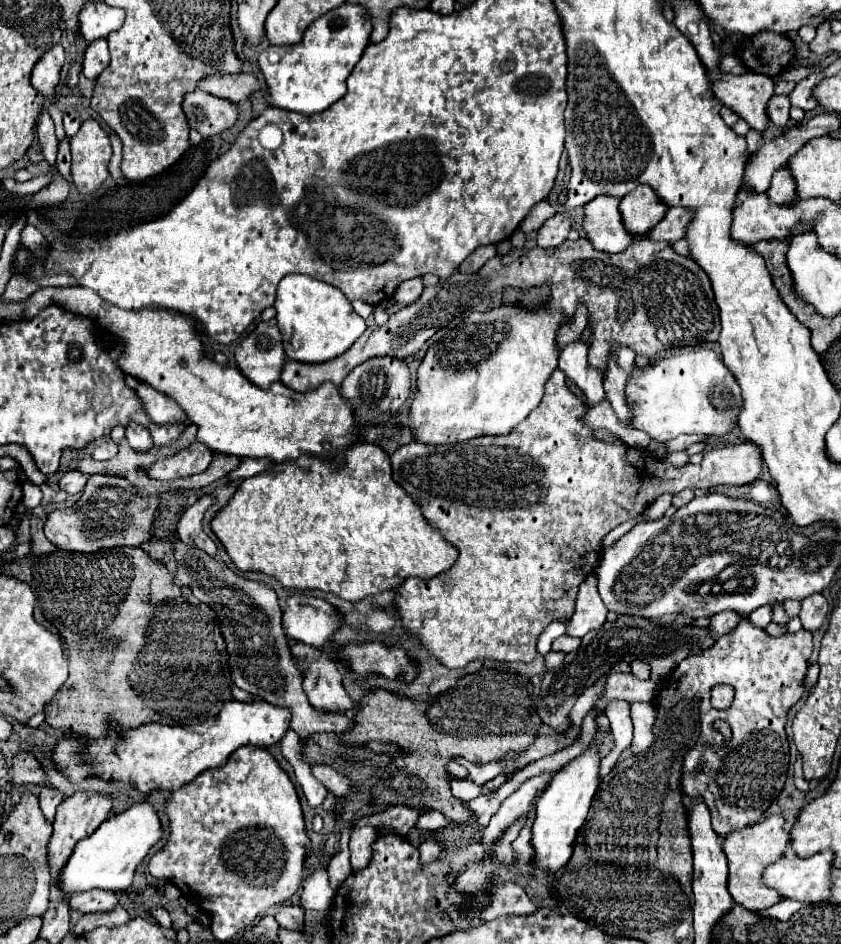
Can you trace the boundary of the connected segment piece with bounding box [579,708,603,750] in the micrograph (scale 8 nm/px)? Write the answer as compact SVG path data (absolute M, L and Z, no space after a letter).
M591 708L589 714L583 718L583 724L581 724L581 736L583 742L585 742L585 750L587 746L595 740L595 732L597 732L597 718L601 716L603 710L597 710L597 708Z

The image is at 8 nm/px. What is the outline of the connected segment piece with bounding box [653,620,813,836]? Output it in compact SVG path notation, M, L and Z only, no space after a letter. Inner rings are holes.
M741 620L737 628L731 634L725 634L719 638L711 648L707 648L701 654L685 658L667 678L661 680L659 692L653 700L655 708L655 724L653 724L653 734L659 736L667 712L673 710L679 702L699 702L699 722L701 722L701 740L709 740L709 748L703 752L703 768L701 772L695 772L695 766L699 758L693 758L693 748L683 756L683 766L681 766L681 788L687 796L703 796L705 804L711 810L713 818L713 828L717 834L725 836L733 830L739 830L747 824L759 822L759 818L765 814L765 810L771 806L771 802L779 796L785 784L787 776L787 766L789 766L789 742L785 736L785 720L787 720L787 710L803 696L803 676L807 670L807 660L813 650L813 638L809 630L799 630L795 634L783 634L779 638L769 636L763 628L753 626L749 620ZM725 682L735 688L735 700L727 710L715 710L709 704L709 690L713 684ZM715 720L725 720L731 726L731 740L725 744L725 738L721 734L711 732L711 724Z

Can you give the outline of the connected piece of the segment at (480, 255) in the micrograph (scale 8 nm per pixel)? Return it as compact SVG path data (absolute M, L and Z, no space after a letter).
M479 246L473 254L469 254L463 264L459 266L459 272L477 272L487 260L495 256L495 246Z

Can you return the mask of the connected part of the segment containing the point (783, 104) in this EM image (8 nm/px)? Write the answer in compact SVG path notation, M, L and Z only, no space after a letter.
M773 96L769 100L769 118L777 124L777 126L785 126L789 120L789 100L787 96Z

